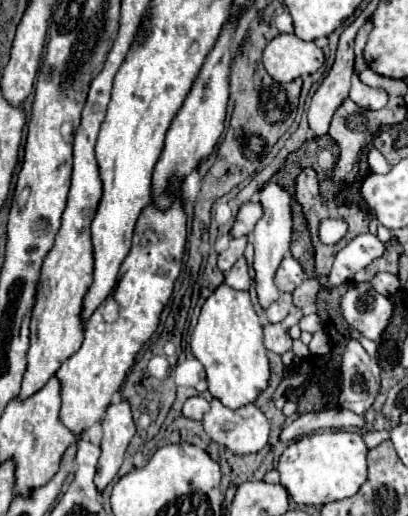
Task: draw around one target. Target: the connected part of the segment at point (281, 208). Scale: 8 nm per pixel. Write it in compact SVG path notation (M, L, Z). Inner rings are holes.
M270 182L262 188L260 192L260 204L264 208L264 216L258 220L254 232L252 232L252 244L254 244L254 270L256 270L256 290L258 290L258 300L262 308L268 308L274 300L278 300L280 290L274 284L274 272L280 266L284 254L288 252L290 246L290 234L292 234L292 196L288 190L278 186L276 182Z

